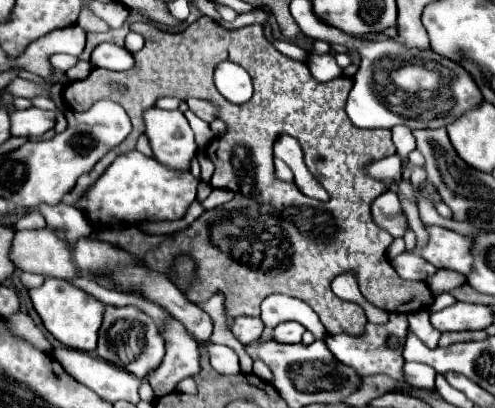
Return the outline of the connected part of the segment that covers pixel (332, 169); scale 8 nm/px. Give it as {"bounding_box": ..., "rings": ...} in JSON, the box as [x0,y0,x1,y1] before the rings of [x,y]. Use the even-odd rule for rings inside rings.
{"bounding_box":[64,17,434,335],"rings":[[[202,17],[202,21],[194,21],[192,25],[188,25],[184,31],[180,33],[164,33],[160,29],[156,29],[152,23],[132,23],[130,25],[132,31],[140,33],[144,37],[144,47],[134,53],[136,59],[136,67],[132,71],[124,71],[124,73],[116,73],[116,71],[106,71],[106,69],[92,69],[92,73],[82,79],[82,81],[72,81],[64,87],[64,103],[68,109],[72,111],[86,111],[90,109],[96,101],[100,99],[110,99],[118,105],[122,105],[130,117],[132,123],[132,131],[126,137],[126,141],[122,141],[120,145],[116,145],[114,149],[110,149],[110,153],[106,153],[88,173],[84,173],[76,187],[70,191],[68,199],[70,201],[78,201],[80,195],[104,173],[104,169],[122,153],[128,153],[134,149],[136,139],[142,135],[144,125],[142,125],[142,111],[154,107],[154,103],[160,97],[178,97],[182,101],[188,101],[192,97],[196,99],[206,99],[210,101],[216,109],[218,109],[218,119],[222,119],[226,123],[226,133],[216,137],[208,147],[206,147],[206,155],[210,157],[210,161],[216,165],[216,171],[212,175],[212,187],[228,187],[230,191],[236,193],[236,197],[222,205],[222,211],[234,211],[234,209],[246,209],[248,205],[256,203],[256,211],[254,217],[250,211],[246,211],[244,215],[250,219],[252,225],[252,235],[250,237],[236,237],[234,243],[230,247],[224,247],[226,253],[222,253],[214,243],[212,245],[212,229],[210,223],[200,217],[196,219],[188,229],[172,233],[170,241],[168,235],[148,235],[144,231],[140,231],[138,227],[126,227],[124,229],[124,239],[114,239],[108,241],[110,245],[134,255],[138,261],[142,261],[142,265],[150,271],[158,271],[164,273],[168,279],[172,279],[174,275],[174,265],[178,257],[190,257],[196,265],[194,277],[188,285],[188,289],[184,291],[184,295],[188,297],[188,301],[200,305],[204,301],[208,301],[214,293],[222,293],[226,297],[224,301],[224,311],[228,317],[238,317],[238,315],[250,315],[250,317],[258,317],[260,313],[260,303],[266,295],[270,293],[284,293],[290,297],[296,297],[304,303],[310,303],[310,307],[314,309],[314,313],[318,313],[322,325],[326,327],[326,331],[330,335],[336,333],[348,333],[348,335],[362,335],[364,327],[366,327],[366,319],[364,319],[364,311],[358,309],[358,305],[348,303],[338,299],[332,289],[330,283],[336,275],[344,273],[344,271],[356,271],[356,275],[360,277],[360,291],[362,295],[374,305],[380,307],[384,311],[390,313],[408,313],[414,309],[426,309],[432,305],[434,301],[434,293],[428,289],[426,283],[422,281],[404,281],[396,275],[396,271],[392,269],[386,249],[388,245],[394,241],[394,237],[390,233],[386,233],[384,229],[380,229],[370,213],[370,205],[372,201],[386,191],[384,183],[372,181],[370,177],[364,175],[364,165],[374,161],[374,159],[382,159],[388,155],[394,155],[394,143],[392,143],[392,135],[390,129],[360,129],[360,127],[352,127],[352,121],[348,119],[346,111],[344,111],[344,103],[346,97],[352,89],[352,79],[350,77],[338,77],[332,79],[328,83],[318,83],[312,75],[306,63],[300,61],[292,61],[288,57],[284,57],[280,51],[274,49],[274,45],[264,37],[264,31],[260,29],[260,25],[252,25],[252,27],[242,27],[242,29],[222,29],[220,25],[216,25],[214,21],[206,21],[206,17]],[[220,61],[232,61],[238,63],[240,67],[244,67],[254,83],[254,95],[248,103],[242,105],[232,105],[228,101],[224,101],[224,97],[216,91],[212,75],[214,69]],[[110,83],[124,83],[126,87],[130,87],[130,91],[126,93],[118,93],[114,89],[110,89]],[[278,135],[292,135],[300,141],[302,151],[304,151],[304,161],[306,167],[312,175],[316,175],[316,179],[322,183],[324,189],[328,189],[330,201],[328,203],[320,203],[314,199],[308,199],[304,193],[298,191],[298,187],[294,183],[286,183],[286,181],[276,181],[274,177],[274,165],[272,165],[272,143],[274,137]],[[266,211],[276,211],[276,217],[272,217]]]}

